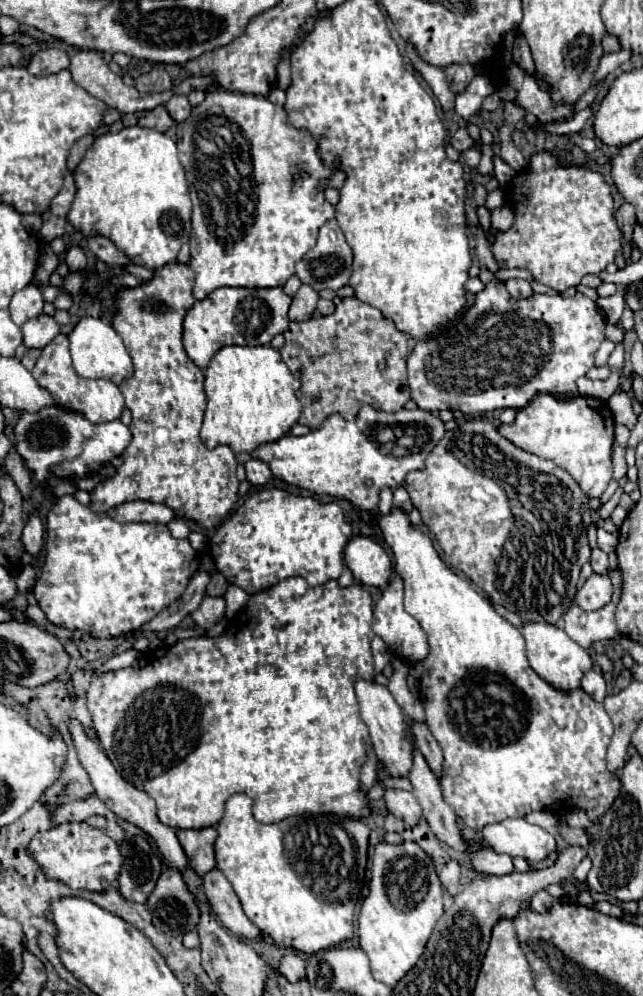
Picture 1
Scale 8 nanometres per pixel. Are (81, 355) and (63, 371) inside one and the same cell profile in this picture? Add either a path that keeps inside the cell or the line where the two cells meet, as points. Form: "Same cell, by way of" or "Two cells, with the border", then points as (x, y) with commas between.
Two cells, with the border (68, 336), (72, 365), (80, 377), (84, 377), (84, 379), (107, 379), (119, 386)

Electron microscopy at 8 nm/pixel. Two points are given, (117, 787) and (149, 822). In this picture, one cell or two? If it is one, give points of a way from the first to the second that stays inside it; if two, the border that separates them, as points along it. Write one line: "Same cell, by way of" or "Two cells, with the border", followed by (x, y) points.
Same cell, by way of (141, 816)

